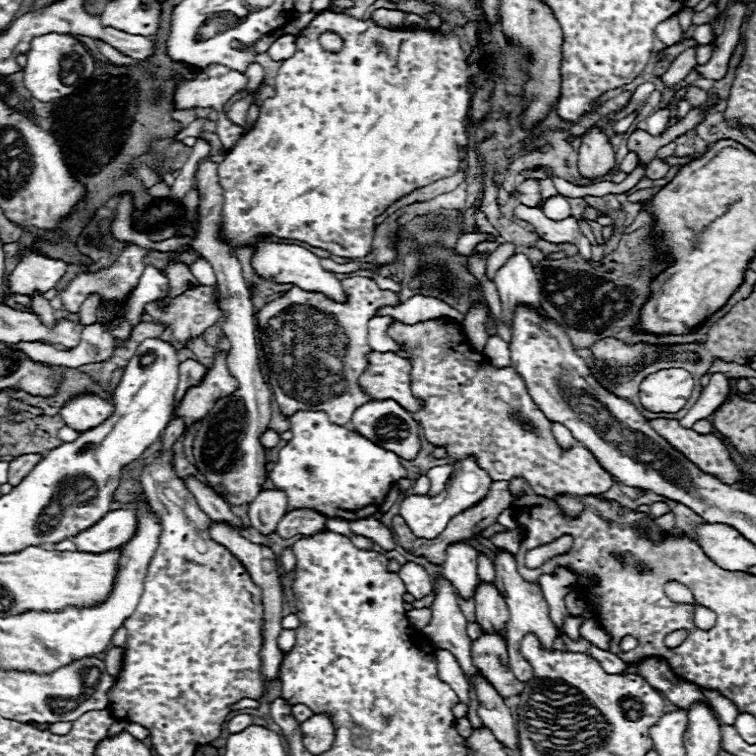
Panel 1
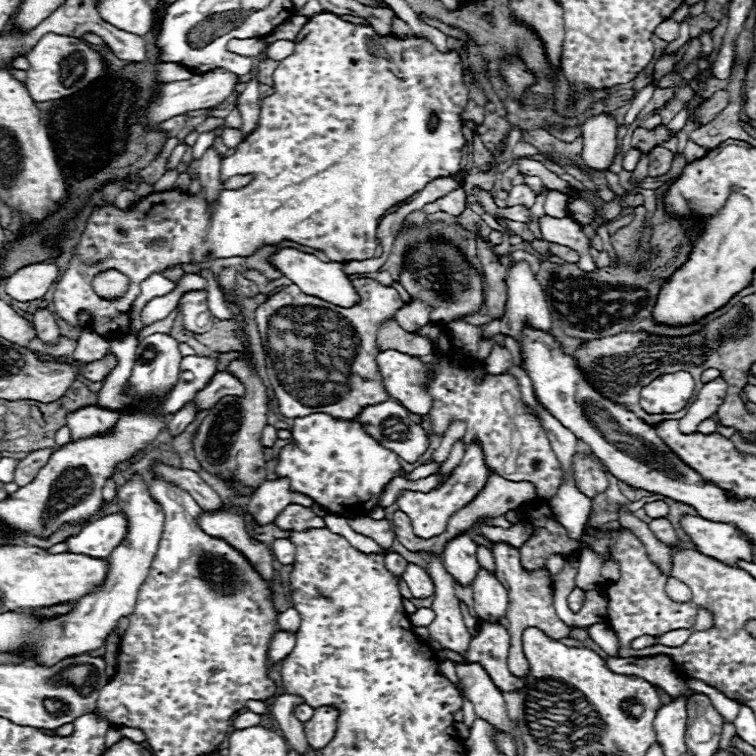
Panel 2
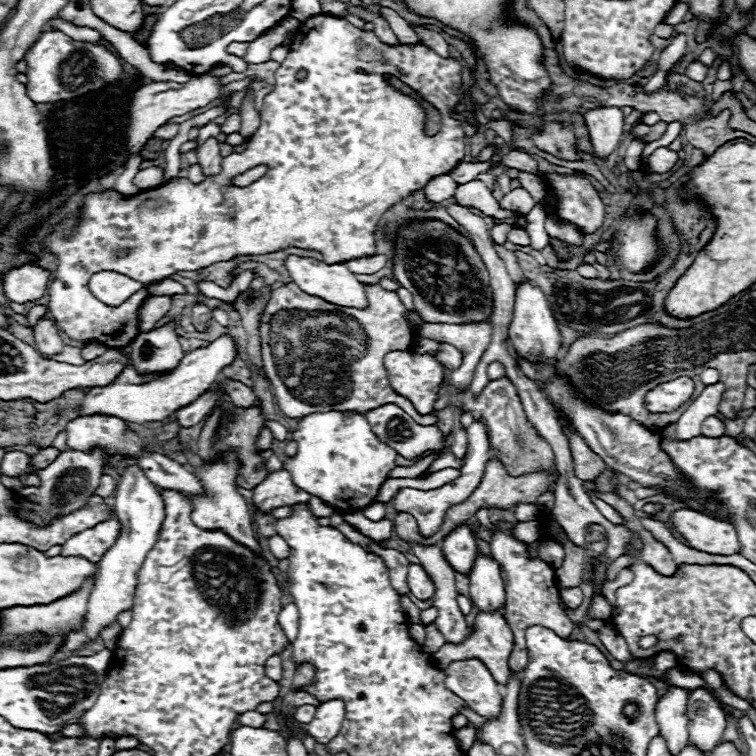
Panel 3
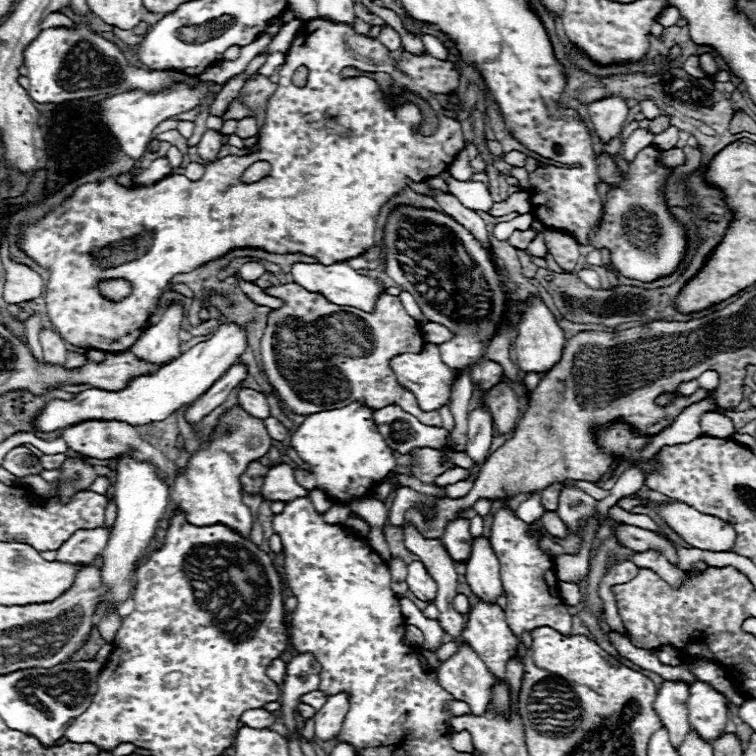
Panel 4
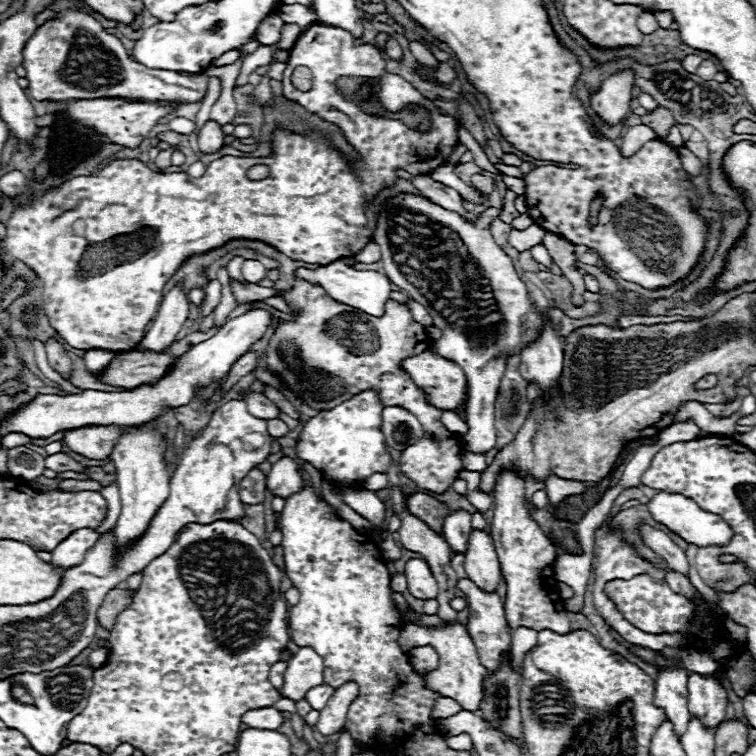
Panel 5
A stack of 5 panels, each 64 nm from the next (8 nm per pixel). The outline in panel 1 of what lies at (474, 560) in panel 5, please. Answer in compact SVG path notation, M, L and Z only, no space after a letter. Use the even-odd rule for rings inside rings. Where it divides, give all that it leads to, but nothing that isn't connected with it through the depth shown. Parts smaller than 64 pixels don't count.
M480 582L476 594L476 622L480 624L482 632L502 632L508 626L508 608L500 592L494 584Z

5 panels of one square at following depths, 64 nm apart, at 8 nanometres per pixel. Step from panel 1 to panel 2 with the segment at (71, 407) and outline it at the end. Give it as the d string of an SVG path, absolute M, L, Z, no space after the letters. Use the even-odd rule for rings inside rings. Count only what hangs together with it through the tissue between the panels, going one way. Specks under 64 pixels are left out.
M84 406L66 416L66 426L70 428L72 440L88 438L110 430L118 420L118 412L98 406Z

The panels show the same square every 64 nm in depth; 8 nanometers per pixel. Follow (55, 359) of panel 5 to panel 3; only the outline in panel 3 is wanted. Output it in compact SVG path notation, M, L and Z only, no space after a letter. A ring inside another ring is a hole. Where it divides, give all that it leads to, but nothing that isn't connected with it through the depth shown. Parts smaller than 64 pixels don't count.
M42 316L36 326L34 326L34 336L36 336L36 344L40 348L40 352L44 354L58 354L64 346L62 338L60 338L60 330L54 324L54 320Z

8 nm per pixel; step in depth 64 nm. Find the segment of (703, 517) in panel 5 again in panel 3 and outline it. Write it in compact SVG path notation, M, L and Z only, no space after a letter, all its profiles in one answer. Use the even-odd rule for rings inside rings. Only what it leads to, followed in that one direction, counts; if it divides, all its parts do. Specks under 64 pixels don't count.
M682 508L674 512L672 522L676 530L688 540L688 544L700 552L718 556L740 554L740 542L736 530L726 520L716 520L696 510Z

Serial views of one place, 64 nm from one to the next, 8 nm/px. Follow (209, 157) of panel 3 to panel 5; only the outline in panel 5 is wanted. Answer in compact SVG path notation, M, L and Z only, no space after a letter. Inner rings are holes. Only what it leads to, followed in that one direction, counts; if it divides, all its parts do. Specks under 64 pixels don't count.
M208 120L204 124L204 128L200 130L200 134L198 134L198 146L200 146L202 154L214 154L214 152L218 152L224 146L222 126L212 122L212 120Z

